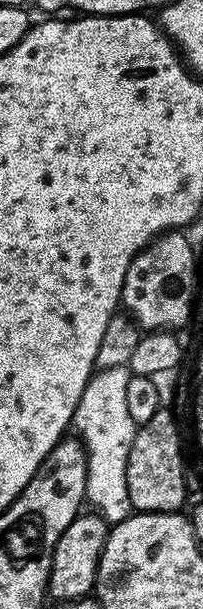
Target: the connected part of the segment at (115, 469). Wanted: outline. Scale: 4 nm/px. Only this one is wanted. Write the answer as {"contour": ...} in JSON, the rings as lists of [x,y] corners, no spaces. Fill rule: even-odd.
{"contour":[[[124,365],[94,372],[84,387],[71,422],[88,459],[86,500],[111,525],[129,517],[133,511],[126,487],[126,463],[138,430],[127,412],[127,383],[131,377],[128,366]]]}

